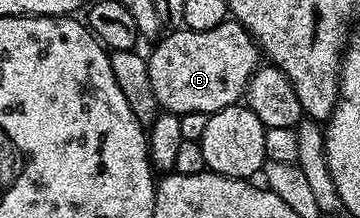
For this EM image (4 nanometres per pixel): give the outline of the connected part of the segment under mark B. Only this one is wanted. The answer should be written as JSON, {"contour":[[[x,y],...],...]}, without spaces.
{"contour":[[[233,19],[222,21],[216,27],[212,27],[212,31],[192,31],[185,27],[178,27],[167,32],[158,43],[159,45],[146,57],[148,79],[152,81],[152,92],[156,95],[159,106],[167,113],[209,115],[229,105],[237,105],[243,100],[247,83],[252,79],[254,72],[260,68],[258,44],[255,43],[250,32]]]}

